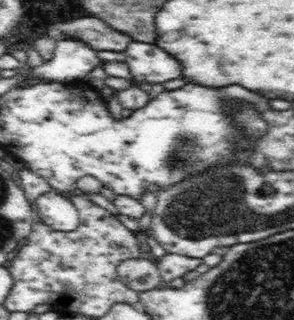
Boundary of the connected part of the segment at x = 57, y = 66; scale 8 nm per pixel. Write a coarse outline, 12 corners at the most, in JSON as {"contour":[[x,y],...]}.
{"contour":[[58,39],[50,61],[31,77],[70,82],[100,63],[96,49]]}

